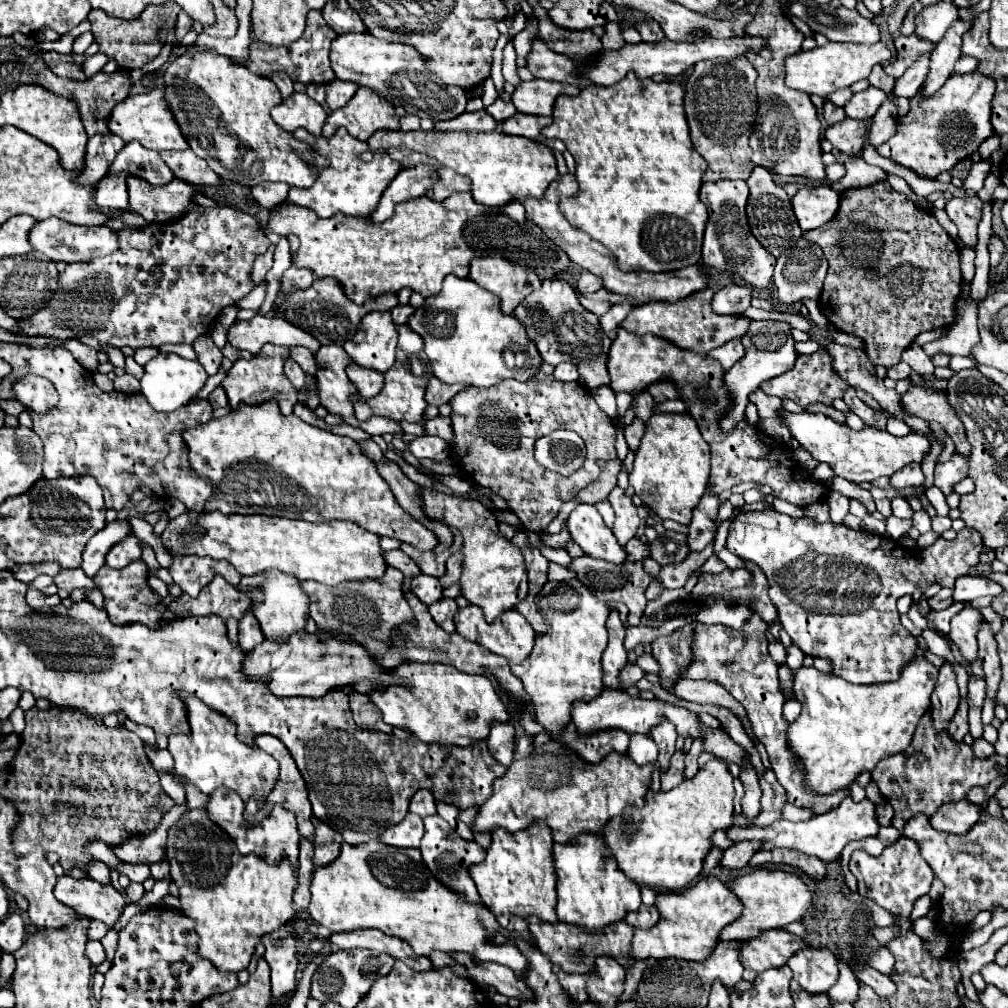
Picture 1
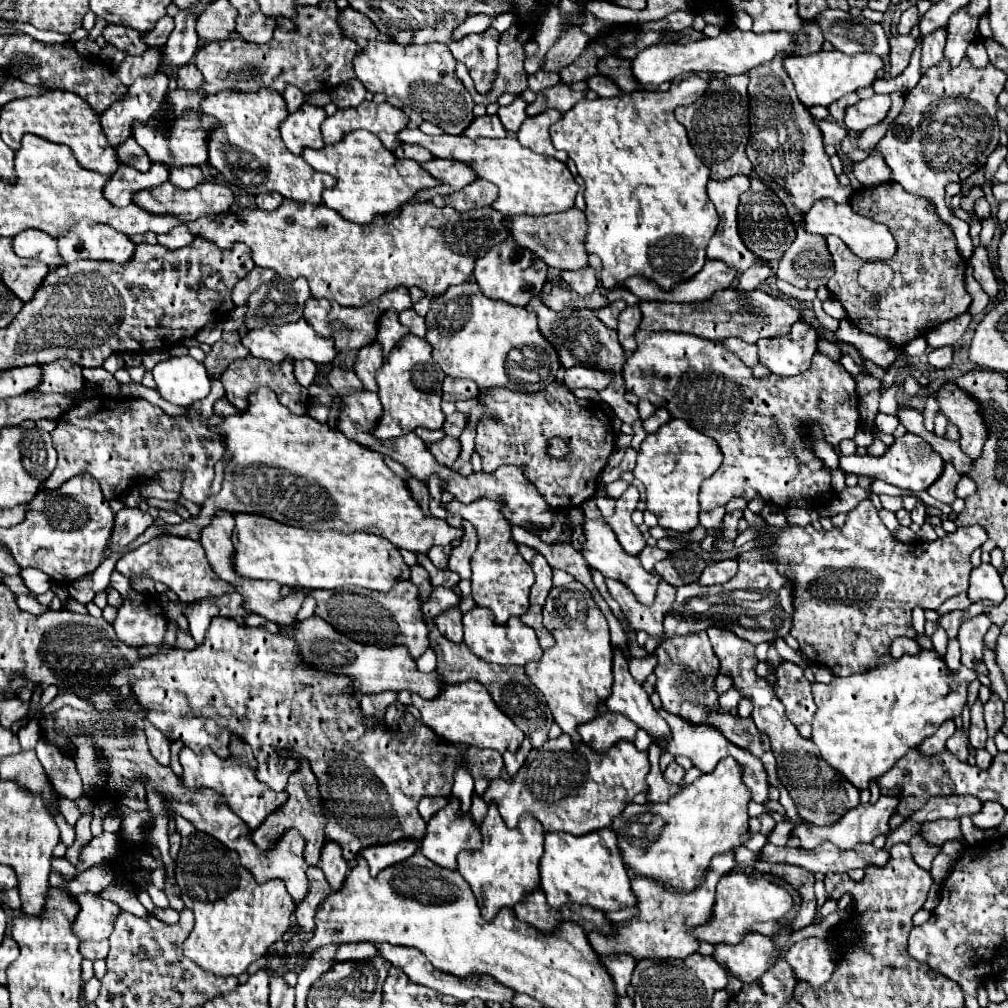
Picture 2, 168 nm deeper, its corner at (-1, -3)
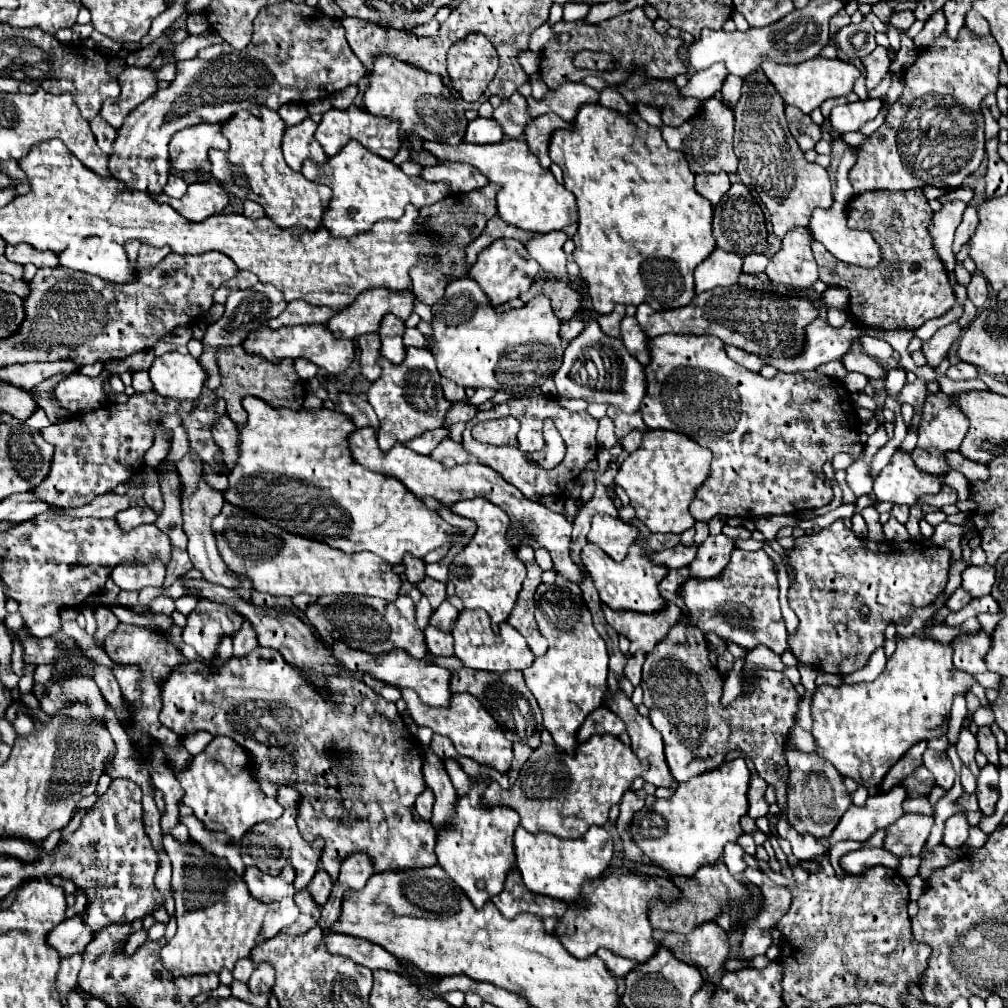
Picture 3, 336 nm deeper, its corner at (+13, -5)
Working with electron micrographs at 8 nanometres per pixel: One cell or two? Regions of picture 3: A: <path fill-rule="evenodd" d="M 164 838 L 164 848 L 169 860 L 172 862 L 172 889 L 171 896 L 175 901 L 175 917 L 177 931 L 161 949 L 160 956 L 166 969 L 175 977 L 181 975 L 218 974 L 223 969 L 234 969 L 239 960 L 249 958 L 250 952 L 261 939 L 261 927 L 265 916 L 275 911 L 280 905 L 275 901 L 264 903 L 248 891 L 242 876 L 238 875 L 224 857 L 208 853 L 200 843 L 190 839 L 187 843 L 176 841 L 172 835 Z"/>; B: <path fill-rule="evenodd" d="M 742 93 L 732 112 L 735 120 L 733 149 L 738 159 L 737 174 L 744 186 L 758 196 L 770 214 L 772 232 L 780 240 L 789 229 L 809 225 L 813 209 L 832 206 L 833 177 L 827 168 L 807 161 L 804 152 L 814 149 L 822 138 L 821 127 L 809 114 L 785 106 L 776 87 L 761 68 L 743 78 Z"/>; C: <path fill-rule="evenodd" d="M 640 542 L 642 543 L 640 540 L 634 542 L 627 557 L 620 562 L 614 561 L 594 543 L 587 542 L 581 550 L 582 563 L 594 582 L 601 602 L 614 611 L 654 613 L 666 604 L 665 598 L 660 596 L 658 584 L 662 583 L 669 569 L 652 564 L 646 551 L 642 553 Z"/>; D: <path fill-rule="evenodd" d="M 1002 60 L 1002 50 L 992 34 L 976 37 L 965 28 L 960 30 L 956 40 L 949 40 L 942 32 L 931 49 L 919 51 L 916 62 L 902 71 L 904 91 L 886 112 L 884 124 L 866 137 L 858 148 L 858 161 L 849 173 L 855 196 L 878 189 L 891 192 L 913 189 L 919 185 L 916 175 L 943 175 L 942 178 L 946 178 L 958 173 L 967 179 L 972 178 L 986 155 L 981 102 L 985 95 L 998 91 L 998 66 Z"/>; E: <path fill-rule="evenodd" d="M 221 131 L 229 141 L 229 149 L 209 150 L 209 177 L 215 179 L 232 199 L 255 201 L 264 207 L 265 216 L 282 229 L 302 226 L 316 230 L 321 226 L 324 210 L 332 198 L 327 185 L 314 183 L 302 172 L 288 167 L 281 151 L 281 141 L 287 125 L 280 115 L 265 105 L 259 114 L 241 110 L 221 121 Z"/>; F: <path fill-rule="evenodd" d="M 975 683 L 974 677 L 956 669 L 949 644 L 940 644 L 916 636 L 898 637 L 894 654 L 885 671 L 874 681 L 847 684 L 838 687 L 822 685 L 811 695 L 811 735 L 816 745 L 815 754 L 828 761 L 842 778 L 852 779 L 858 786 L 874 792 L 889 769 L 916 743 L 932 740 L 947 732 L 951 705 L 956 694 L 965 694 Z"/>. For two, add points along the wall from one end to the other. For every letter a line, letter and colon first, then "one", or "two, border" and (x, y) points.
A: one
B: two, border (785, 106), (784, 116), (787, 127), (803, 152)
C: one
D: one
E: one
F: one

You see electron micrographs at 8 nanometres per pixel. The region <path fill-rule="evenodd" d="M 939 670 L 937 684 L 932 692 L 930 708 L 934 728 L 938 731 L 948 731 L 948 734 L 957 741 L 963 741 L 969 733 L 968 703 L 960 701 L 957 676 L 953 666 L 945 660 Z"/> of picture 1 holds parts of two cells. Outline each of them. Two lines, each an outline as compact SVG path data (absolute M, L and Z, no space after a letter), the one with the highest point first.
M947 660L944 663L939 670L937 684L930 699L933 725L938 731L948 729L948 722L953 719L954 712L957 711L960 703L955 670Z
M961 700L957 711L954 712L952 720L948 722L948 734L957 741L963 741L966 734L969 733L970 727L968 723L968 703Z

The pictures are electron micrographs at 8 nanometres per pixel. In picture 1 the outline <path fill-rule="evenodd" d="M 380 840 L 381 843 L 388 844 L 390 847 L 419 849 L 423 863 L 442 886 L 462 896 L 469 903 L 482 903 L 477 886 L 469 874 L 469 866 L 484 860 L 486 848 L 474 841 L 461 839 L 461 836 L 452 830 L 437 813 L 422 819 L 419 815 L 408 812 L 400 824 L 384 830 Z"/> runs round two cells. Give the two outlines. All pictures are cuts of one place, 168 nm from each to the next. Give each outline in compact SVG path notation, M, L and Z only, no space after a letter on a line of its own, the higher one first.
M408 812L400 824L395 824L381 833L381 843L396 848L420 848L420 842L424 835L424 822L419 815Z
M436 813L433 816L426 816L422 819L424 822L424 835L420 842L419 851L421 851L423 863L431 875L433 875L442 886L452 890L458 896L462 896L469 903L482 903L477 886L469 874L469 866L475 863L481 863L486 855L486 848L478 845L474 841L461 839L454 830L445 823Z

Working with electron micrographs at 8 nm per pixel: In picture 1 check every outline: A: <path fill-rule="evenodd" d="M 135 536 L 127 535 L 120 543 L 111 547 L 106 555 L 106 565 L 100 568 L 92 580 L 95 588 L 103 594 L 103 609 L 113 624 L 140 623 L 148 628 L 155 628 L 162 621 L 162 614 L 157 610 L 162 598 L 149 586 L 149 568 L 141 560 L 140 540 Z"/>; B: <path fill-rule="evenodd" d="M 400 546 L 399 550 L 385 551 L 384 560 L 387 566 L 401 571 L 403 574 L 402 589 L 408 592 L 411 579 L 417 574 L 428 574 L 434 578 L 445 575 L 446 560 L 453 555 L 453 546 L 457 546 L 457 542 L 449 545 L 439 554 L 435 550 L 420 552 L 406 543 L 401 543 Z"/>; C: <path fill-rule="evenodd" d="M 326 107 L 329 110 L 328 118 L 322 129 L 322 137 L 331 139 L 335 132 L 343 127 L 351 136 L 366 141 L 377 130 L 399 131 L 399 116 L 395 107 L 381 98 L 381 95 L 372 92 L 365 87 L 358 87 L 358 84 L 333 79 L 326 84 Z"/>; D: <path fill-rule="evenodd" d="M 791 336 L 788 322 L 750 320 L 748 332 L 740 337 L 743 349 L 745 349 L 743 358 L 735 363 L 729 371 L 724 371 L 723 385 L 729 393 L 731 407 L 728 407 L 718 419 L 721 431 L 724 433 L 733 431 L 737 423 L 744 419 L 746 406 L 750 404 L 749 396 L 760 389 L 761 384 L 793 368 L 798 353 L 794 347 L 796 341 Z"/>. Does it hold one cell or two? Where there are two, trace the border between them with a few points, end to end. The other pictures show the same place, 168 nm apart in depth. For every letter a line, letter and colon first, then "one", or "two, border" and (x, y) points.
A: two, border (140, 559), (134, 559), (127, 565), (119, 568), (105, 565)
B: two, border (400, 548), (411, 560), (420, 572)
C: two, border (358, 87), (343, 105), (329, 111)
D: one

